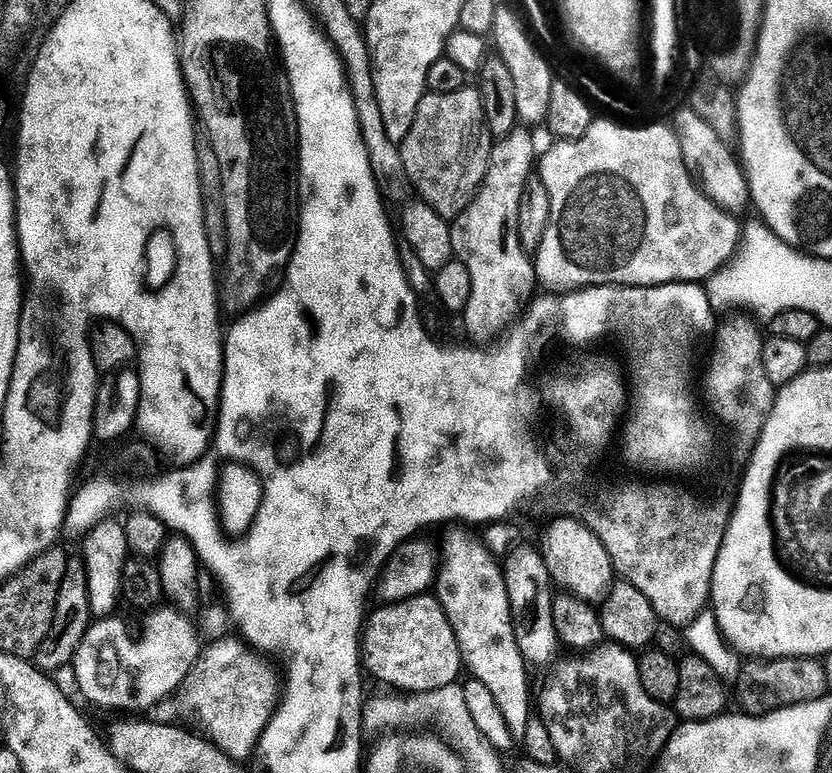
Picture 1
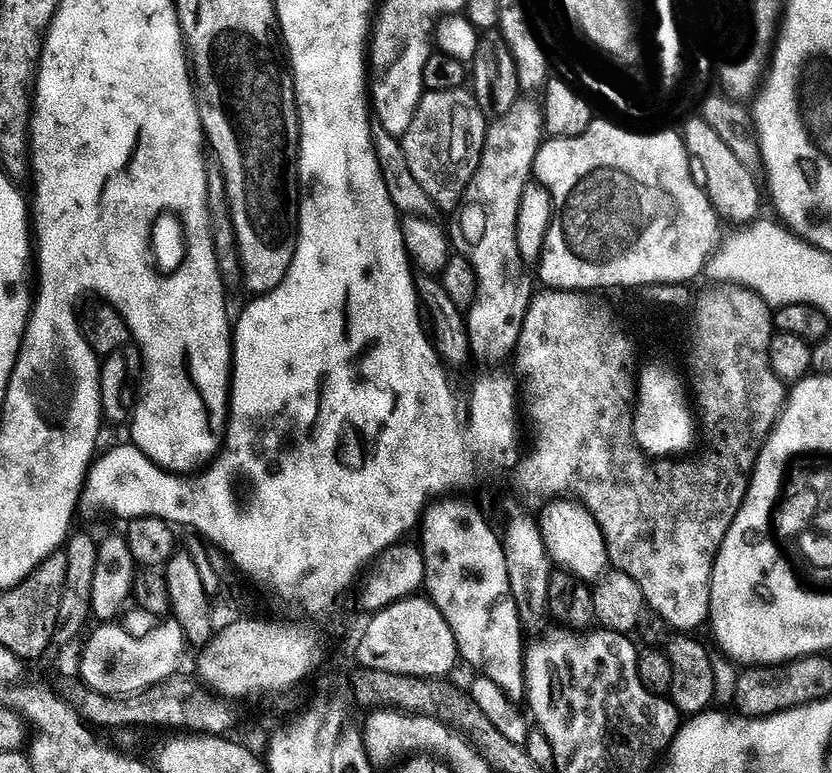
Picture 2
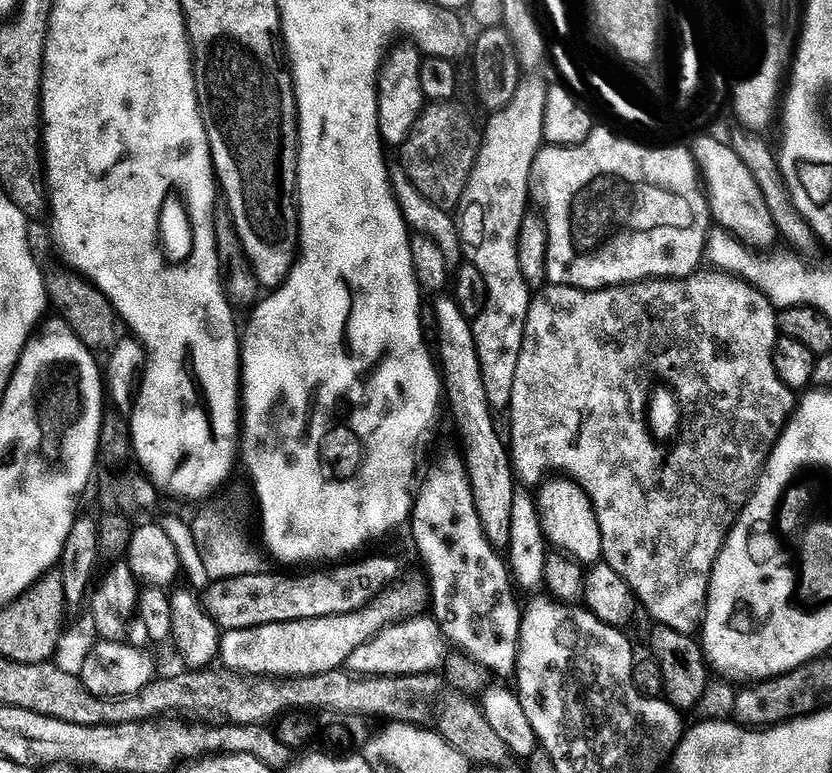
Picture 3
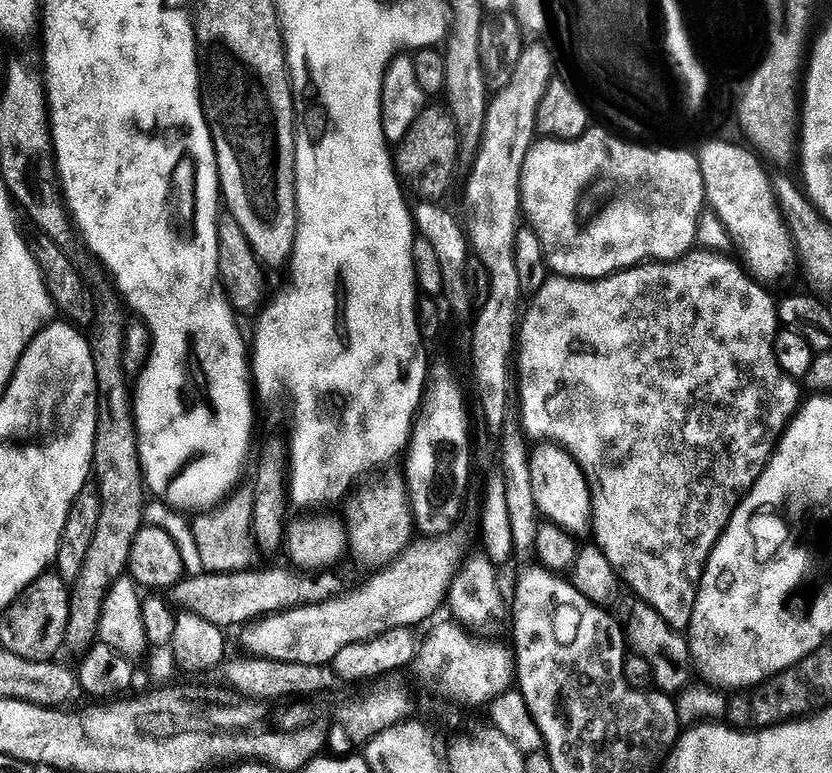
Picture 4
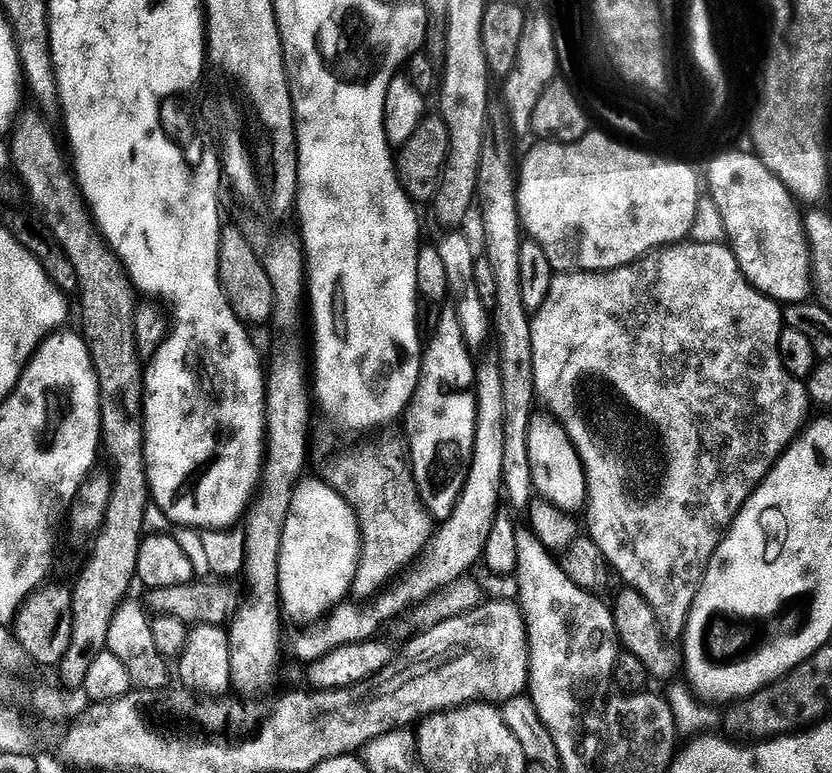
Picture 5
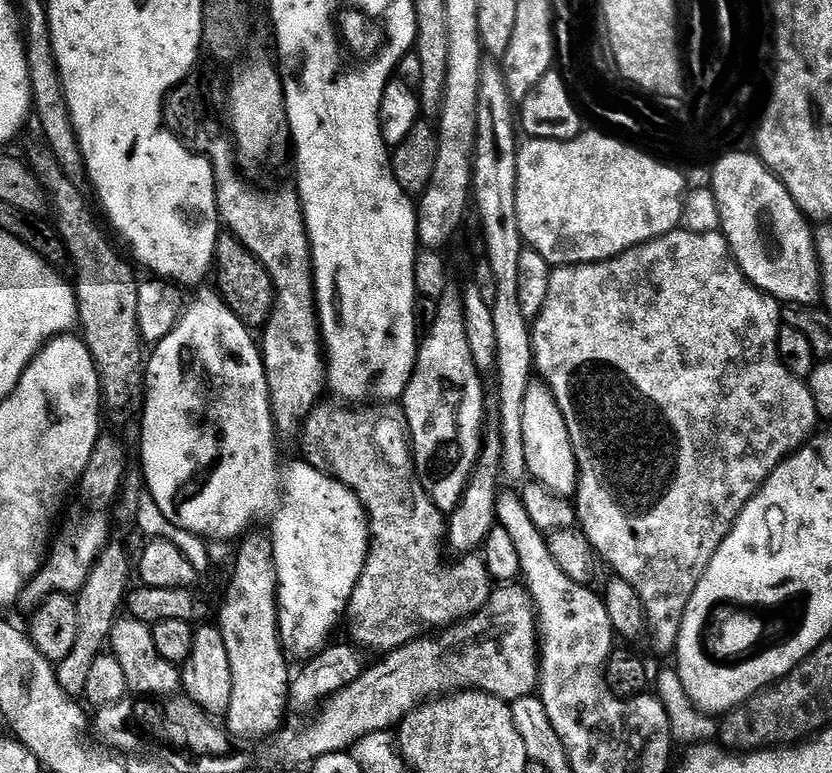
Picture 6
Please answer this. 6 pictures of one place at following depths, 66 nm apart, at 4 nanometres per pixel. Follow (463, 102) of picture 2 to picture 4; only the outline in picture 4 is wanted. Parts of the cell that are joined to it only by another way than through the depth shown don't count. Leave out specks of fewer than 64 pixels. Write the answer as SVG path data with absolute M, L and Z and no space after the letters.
M425 107L418 114L414 126L410 126L410 134L406 134L394 152L394 163L401 181L409 189L412 187L421 196L421 201L446 201L444 199L451 194L456 184L456 175L460 172L460 144L460 128L447 107Z

